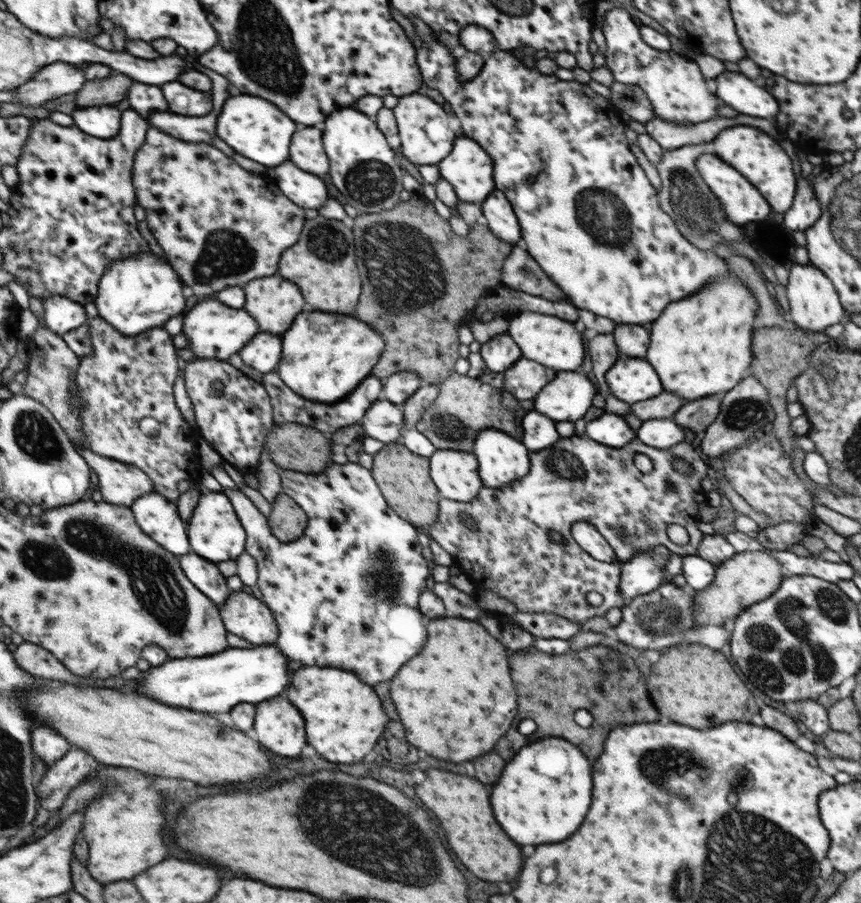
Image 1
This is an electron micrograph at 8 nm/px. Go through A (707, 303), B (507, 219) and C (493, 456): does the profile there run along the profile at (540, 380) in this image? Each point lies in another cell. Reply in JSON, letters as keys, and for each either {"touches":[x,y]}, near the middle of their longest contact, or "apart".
{"A":"apart","B":"apart","C":"apart"}

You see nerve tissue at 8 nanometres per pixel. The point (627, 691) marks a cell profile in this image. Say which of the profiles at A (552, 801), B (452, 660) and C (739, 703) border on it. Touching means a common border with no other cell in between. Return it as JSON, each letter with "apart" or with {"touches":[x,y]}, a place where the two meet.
{"A":{"touches":[575,745]},"B":{"touches":[513,687]},"C":{"touches":[651,700]}}

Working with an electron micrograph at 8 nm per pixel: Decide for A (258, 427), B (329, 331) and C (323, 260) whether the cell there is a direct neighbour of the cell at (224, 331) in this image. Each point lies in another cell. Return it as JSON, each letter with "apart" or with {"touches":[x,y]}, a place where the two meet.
{"A":{"touches":[211,358]},"B":"apart","C":"apart"}

